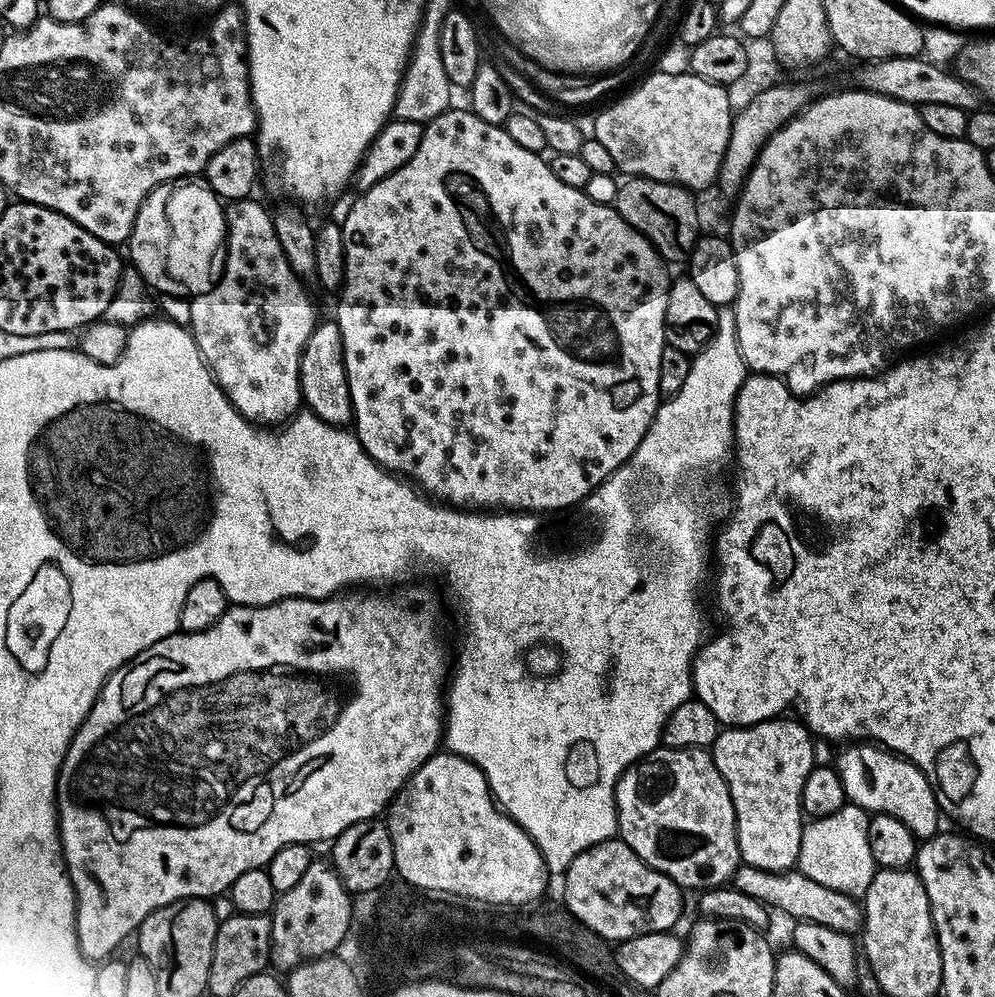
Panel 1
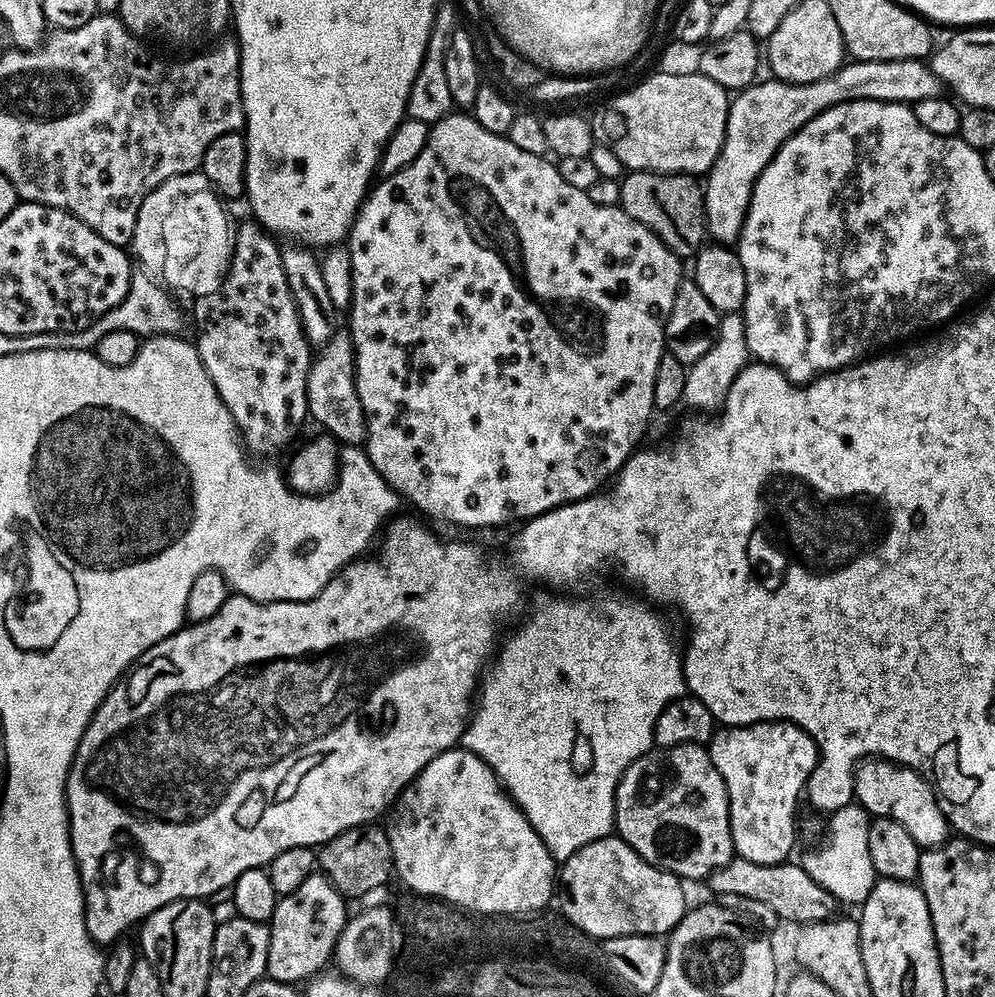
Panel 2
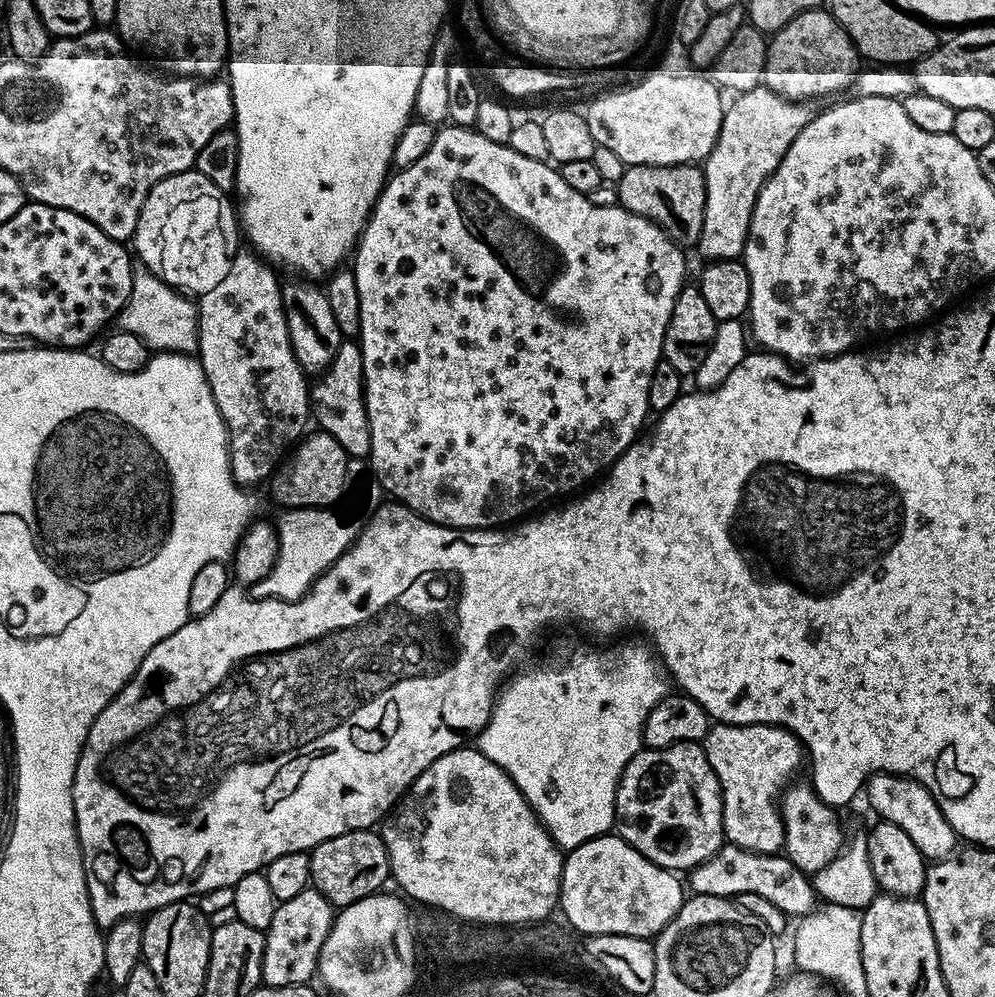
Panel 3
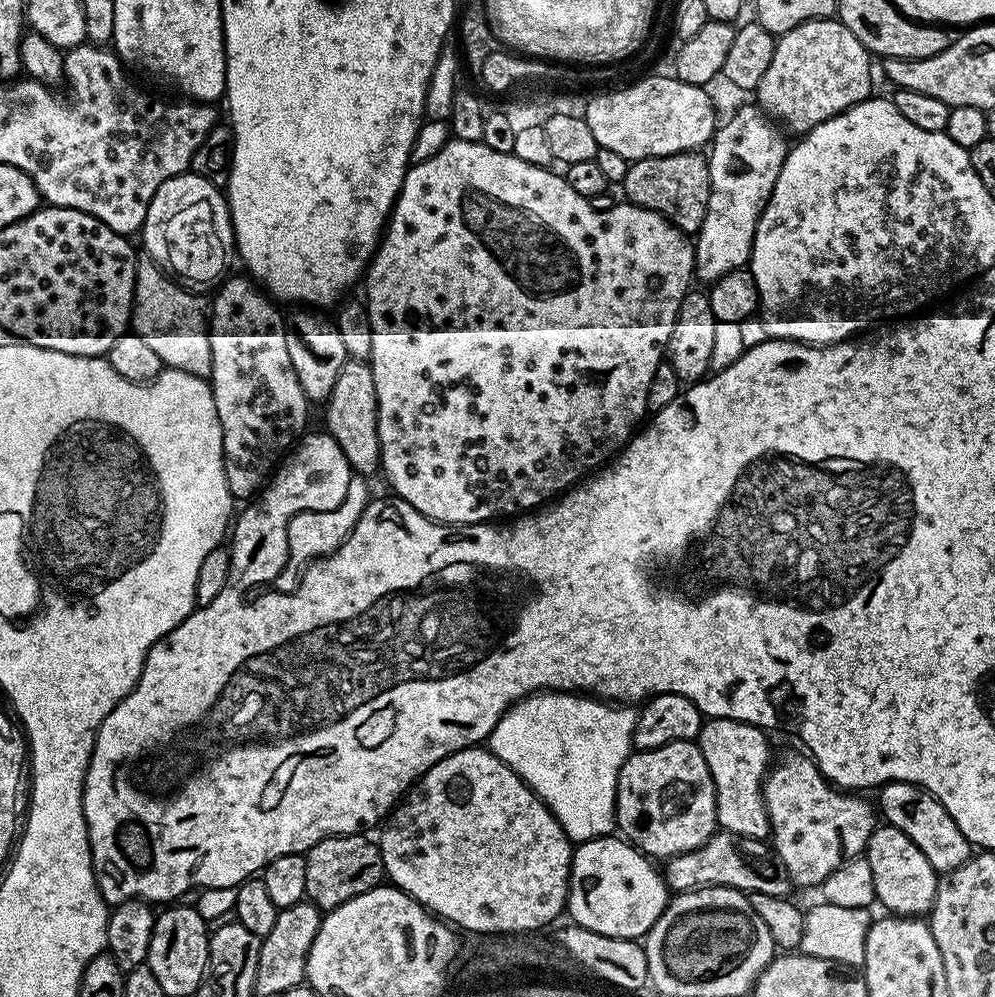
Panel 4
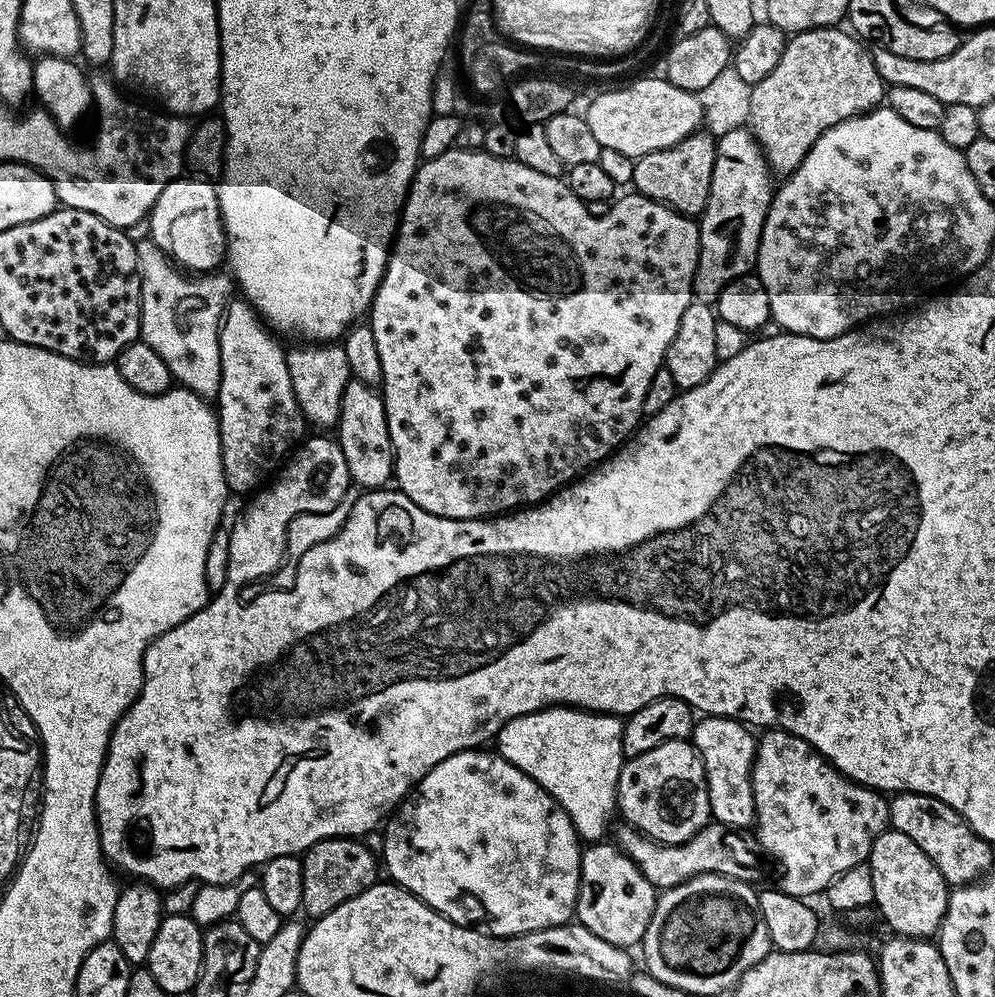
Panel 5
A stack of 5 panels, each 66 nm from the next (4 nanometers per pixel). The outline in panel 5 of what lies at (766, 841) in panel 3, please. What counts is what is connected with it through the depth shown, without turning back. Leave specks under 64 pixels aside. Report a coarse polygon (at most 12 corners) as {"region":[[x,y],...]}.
{"region":[[729,716],[697,719],[711,819],[754,820],[757,737]]}

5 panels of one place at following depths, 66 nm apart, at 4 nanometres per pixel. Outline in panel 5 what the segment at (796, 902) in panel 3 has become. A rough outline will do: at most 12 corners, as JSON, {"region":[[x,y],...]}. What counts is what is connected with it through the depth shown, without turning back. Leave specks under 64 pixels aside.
{"region":[[709,822],[684,844],[621,823],[616,847],[658,890],[703,872],[756,882],[761,857]]}

